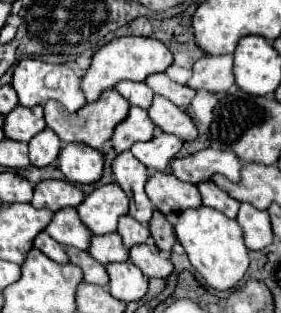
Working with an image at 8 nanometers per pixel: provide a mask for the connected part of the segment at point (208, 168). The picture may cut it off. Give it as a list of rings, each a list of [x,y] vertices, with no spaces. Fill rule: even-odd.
[[[203,149],[185,159],[171,161],[173,175],[191,185],[211,181],[213,175],[217,173],[237,183],[241,179],[241,167],[243,163],[237,159],[237,155],[233,155],[231,151],[215,151],[215,149]]]

